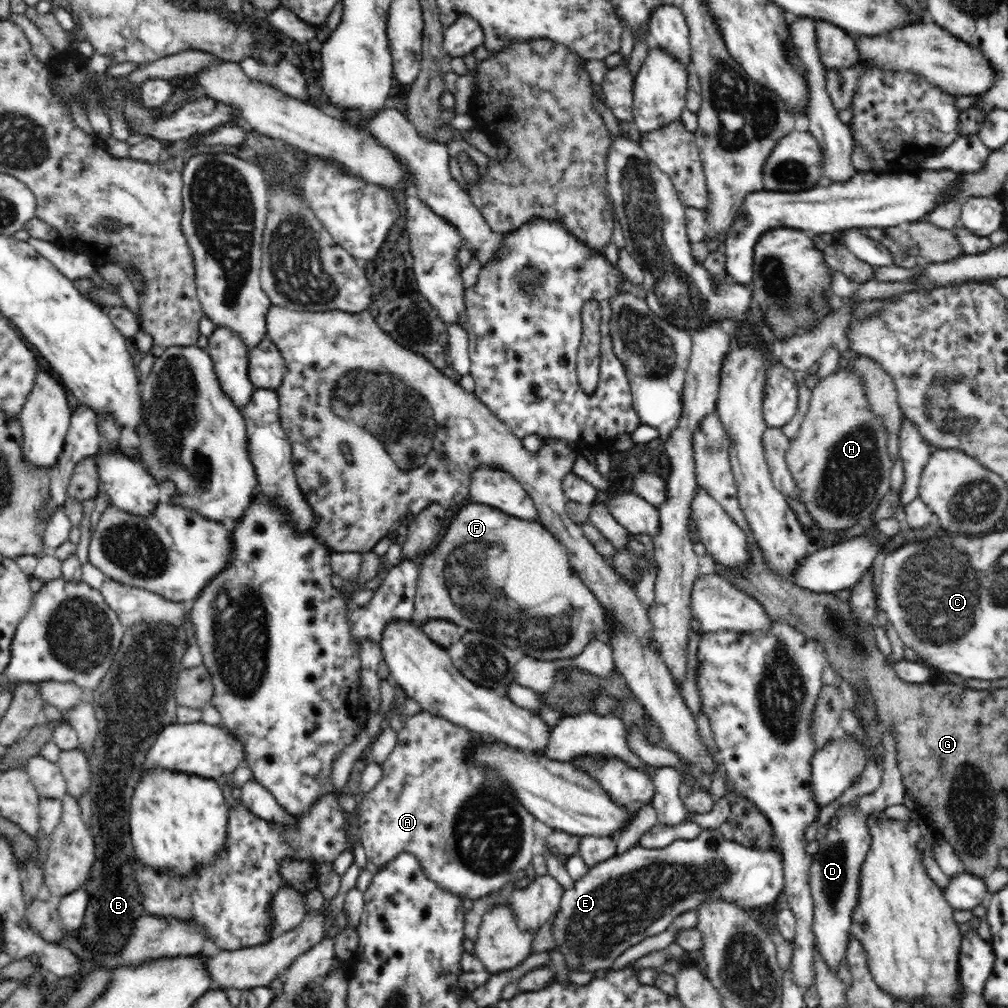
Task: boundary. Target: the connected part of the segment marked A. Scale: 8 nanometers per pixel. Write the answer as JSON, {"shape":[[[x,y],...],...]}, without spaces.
{"shape":[[[424,710],[418,712],[418,714],[414,714],[414,716],[408,716],[404,720],[404,728],[397,734],[399,738],[396,741],[396,746],[394,746],[394,750],[388,754],[388,758],[382,764],[383,771],[380,782],[370,792],[364,794],[362,803],[358,805],[360,820],[359,836],[367,860],[373,862],[378,868],[384,868],[400,852],[411,852],[419,860],[421,869],[432,882],[435,882],[444,890],[449,890],[456,896],[470,898],[473,901],[480,900],[482,896],[488,896],[491,892],[496,892],[504,884],[508,884],[508,882],[513,881],[515,877],[522,874],[526,866],[532,862],[532,856],[534,856],[532,850],[534,850],[536,836],[532,828],[534,828],[534,822],[536,822],[535,816],[532,816],[530,811],[526,810],[520,804],[513,790],[507,784],[504,784],[495,772],[485,770],[485,768],[481,768],[481,764],[473,764],[473,762],[467,760],[467,754],[478,743],[496,743],[497,741],[492,740],[492,742],[487,742],[487,738],[474,735],[474,733],[466,731],[461,726],[452,724],[449,720]]]}

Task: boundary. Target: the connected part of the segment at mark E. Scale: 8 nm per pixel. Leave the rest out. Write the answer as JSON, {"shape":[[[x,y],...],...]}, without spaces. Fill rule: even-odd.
{"shape":[[[702,828],[702,832],[695,839],[677,839],[667,847],[661,849],[646,849],[637,844],[635,847],[629,848],[622,854],[610,857],[590,867],[588,872],[581,879],[574,881],[572,887],[564,889],[559,909],[551,920],[552,937],[554,937],[554,943],[556,943],[553,949],[562,952],[565,966],[571,972],[604,972],[610,969],[611,965],[614,965],[614,962],[618,959],[618,956],[621,956],[628,948],[631,948],[634,944],[640,944],[640,942],[646,940],[646,938],[654,937],[657,936],[657,934],[665,932],[669,924],[672,923],[677,916],[680,916],[682,913],[695,912],[696,908],[700,908],[700,904],[704,904],[704,900],[712,900],[712,898],[717,898],[717,900],[731,900],[734,904],[738,904],[740,908],[757,913],[757,909],[760,908],[760,906],[773,903],[777,899],[780,891],[784,889],[784,884],[782,853],[777,852],[777,850],[772,850],[771,848],[750,848],[743,844],[738,844],[734,840],[731,841],[726,839],[719,829],[712,830],[711,828]]]}

